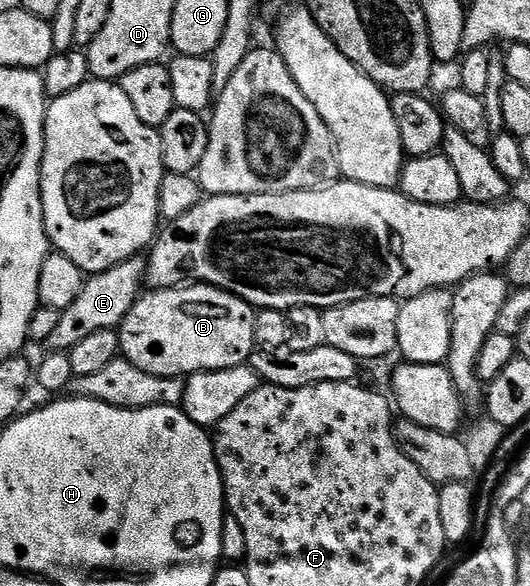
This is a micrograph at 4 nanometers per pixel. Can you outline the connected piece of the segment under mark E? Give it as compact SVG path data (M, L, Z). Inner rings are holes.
M138 254L130 260L123 261L119 266L111 266L111 270L92 273L86 279L83 290L79 290L79 298L75 298L71 306L61 309L57 329L52 332L51 338L47 341L48 351L68 352L78 342L83 342L83 338L96 334L98 330L120 329L131 306L137 301L138 296L142 295L143 285L146 283L146 263L146 257Z

